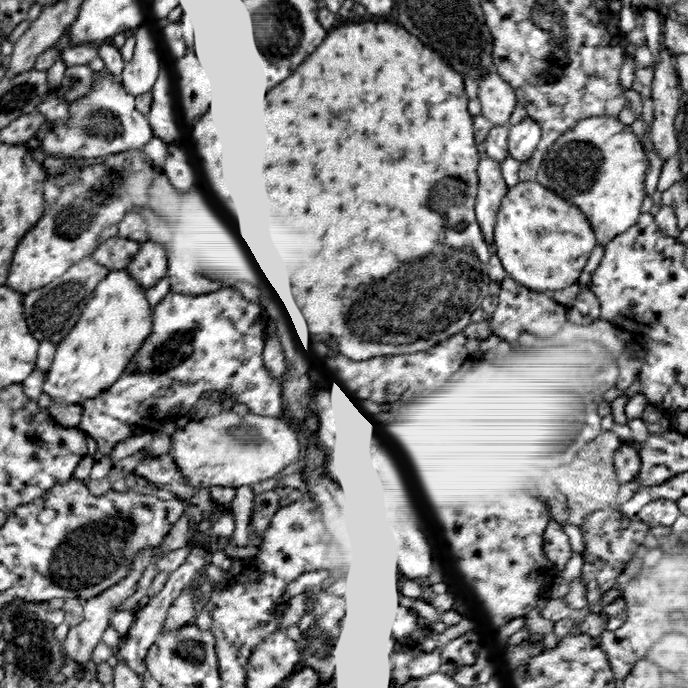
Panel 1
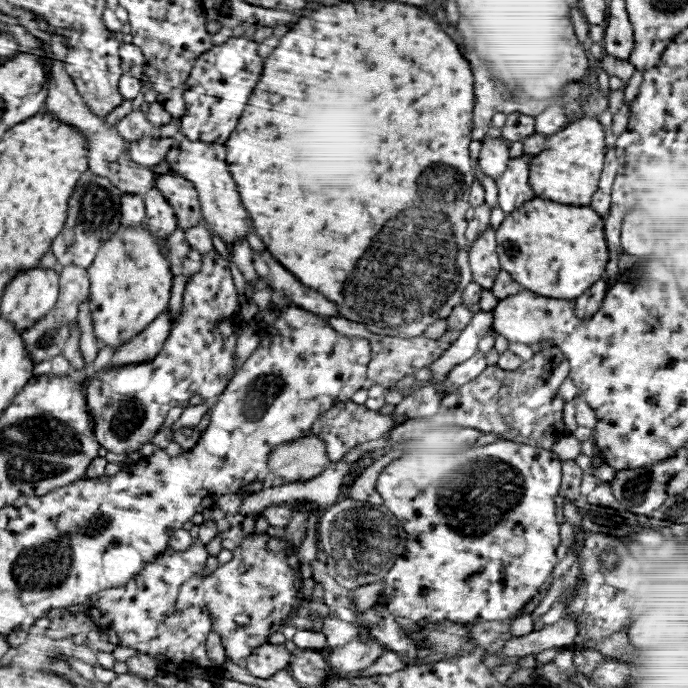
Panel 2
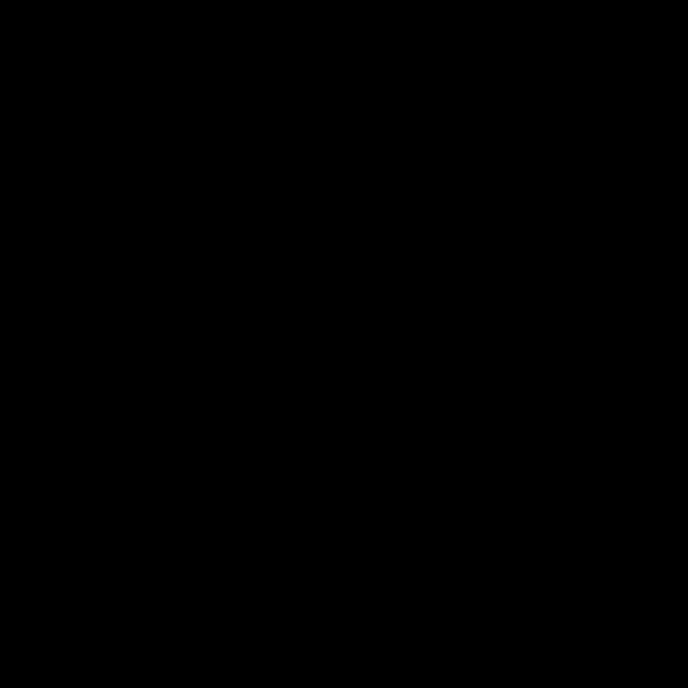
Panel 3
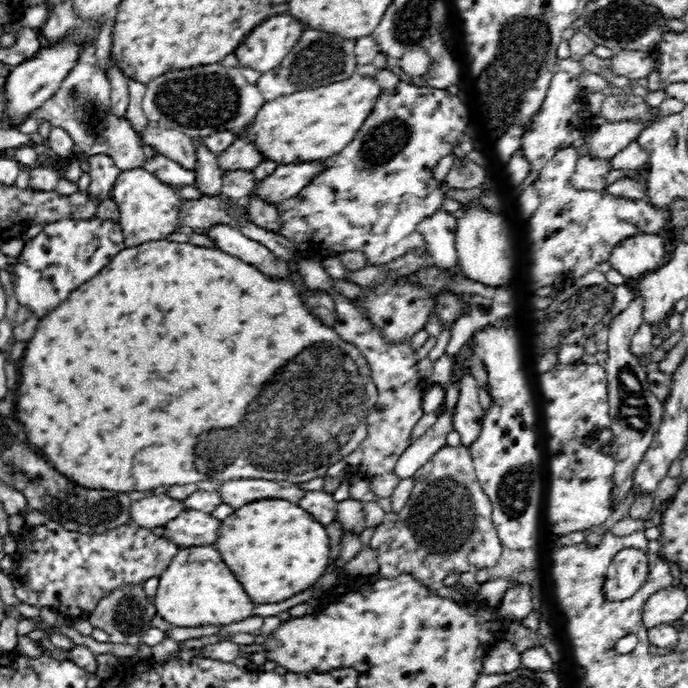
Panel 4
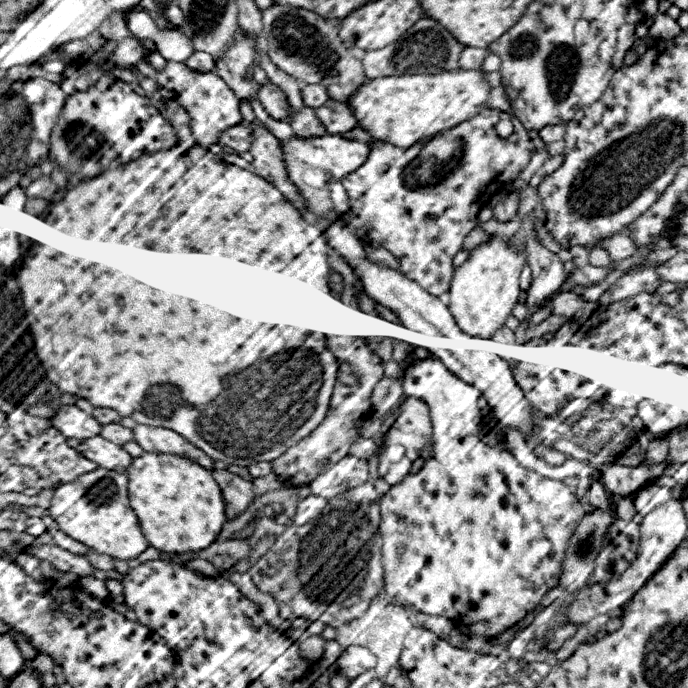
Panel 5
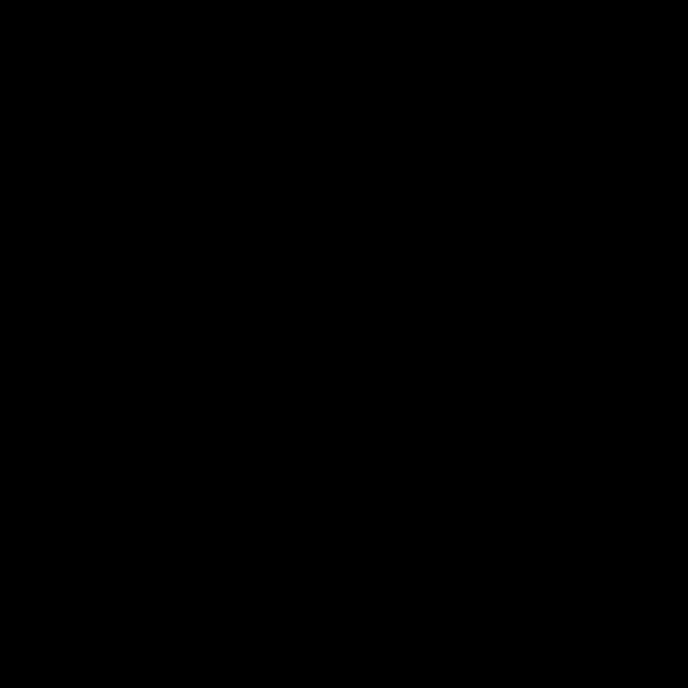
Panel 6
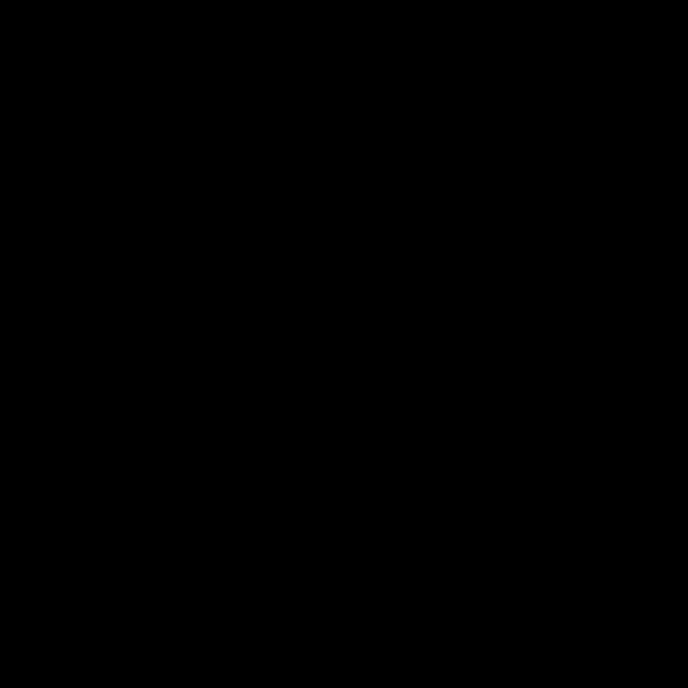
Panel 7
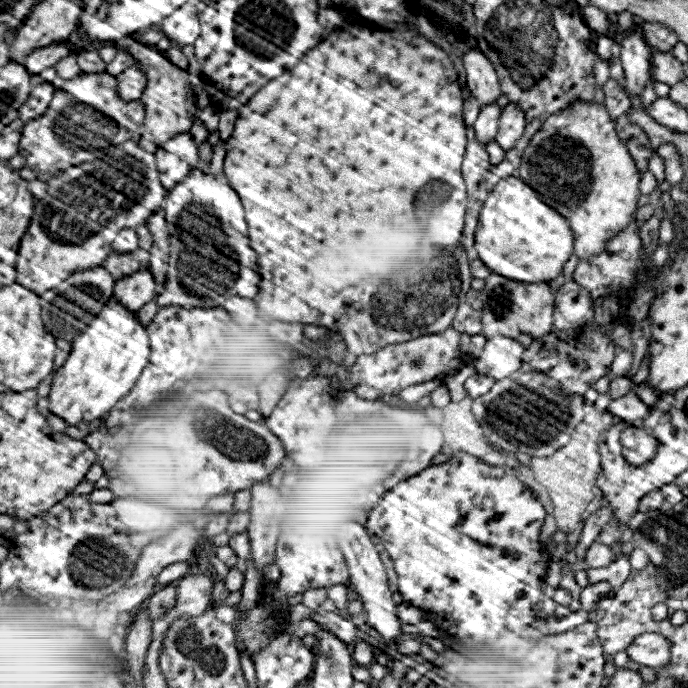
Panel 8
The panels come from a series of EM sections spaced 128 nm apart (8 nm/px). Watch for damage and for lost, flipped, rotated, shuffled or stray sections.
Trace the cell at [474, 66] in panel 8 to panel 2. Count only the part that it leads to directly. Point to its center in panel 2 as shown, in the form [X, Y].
[492, 159]

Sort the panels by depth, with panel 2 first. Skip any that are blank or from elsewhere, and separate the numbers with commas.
2, 4, 5, 1, 8

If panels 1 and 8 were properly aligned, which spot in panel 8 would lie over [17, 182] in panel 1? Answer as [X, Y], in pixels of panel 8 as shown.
[16, 188]

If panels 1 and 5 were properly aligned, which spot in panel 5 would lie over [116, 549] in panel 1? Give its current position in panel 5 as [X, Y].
[620, 191]

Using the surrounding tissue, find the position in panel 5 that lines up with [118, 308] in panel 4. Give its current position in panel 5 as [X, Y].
[153, 197]

